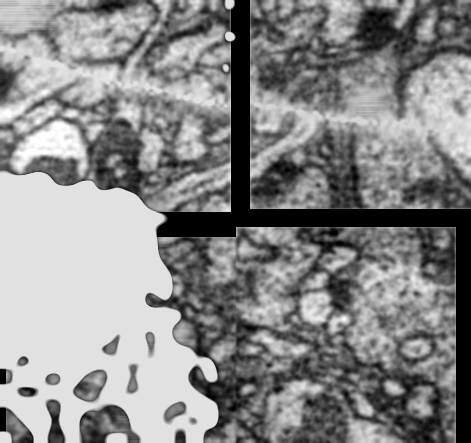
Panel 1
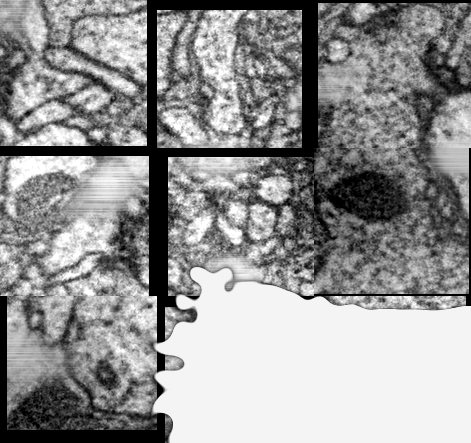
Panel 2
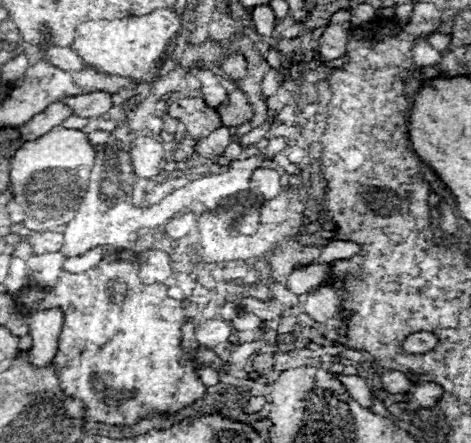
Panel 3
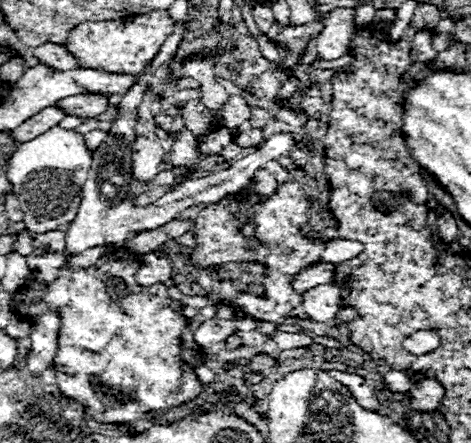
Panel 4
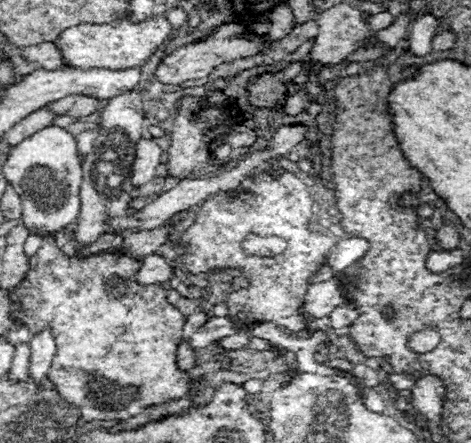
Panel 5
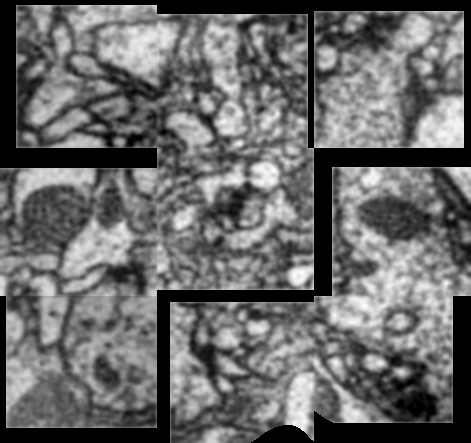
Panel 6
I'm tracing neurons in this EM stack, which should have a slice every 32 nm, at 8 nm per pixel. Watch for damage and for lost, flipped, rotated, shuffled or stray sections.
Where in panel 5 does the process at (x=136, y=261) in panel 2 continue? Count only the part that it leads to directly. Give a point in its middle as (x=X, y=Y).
(x=155, y=270)

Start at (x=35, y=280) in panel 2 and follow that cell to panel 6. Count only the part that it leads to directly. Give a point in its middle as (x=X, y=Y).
(x=47, y=290)

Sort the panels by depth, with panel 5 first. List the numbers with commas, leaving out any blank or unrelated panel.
5, 1, 4, 3, 6, 2

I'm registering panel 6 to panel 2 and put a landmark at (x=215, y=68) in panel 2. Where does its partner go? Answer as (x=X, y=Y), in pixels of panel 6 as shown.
(x=221, y=71)

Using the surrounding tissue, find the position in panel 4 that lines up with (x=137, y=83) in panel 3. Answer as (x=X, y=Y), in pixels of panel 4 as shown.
(x=137, y=83)

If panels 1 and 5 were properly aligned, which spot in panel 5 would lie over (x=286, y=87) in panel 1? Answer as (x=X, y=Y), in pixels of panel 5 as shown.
(x=281, y=100)

